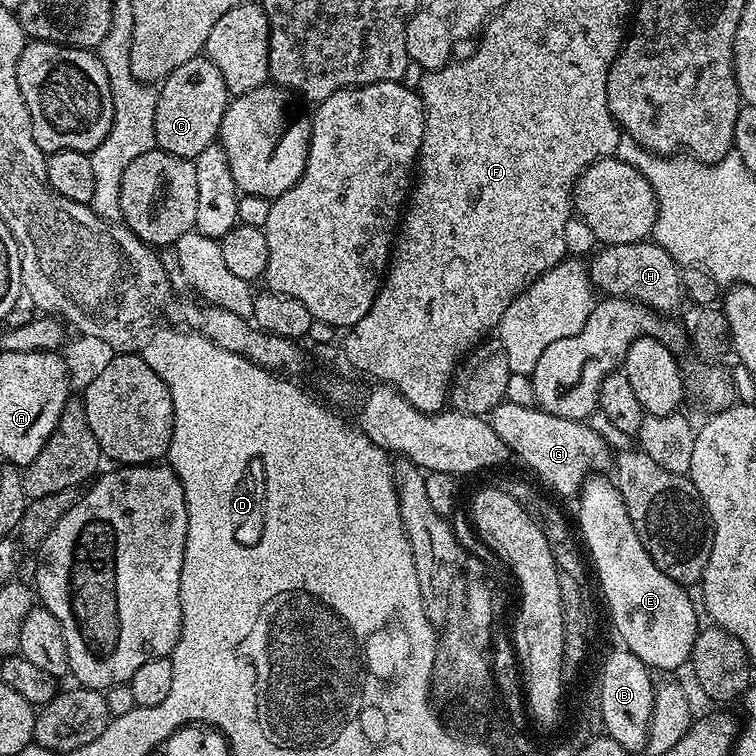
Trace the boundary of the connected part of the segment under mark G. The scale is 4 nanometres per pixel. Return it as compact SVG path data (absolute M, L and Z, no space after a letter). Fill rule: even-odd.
M500 403L490 413L490 423L494 434L506 442L509 451L520 455L520 460L533 472L540 476L541 485L549 484L560 496L575 497L584 487L586 473L584 468L604 470L609 467L610 452L608 444L591 428L588 422L555 417L546 413L539 406L514 405Z

